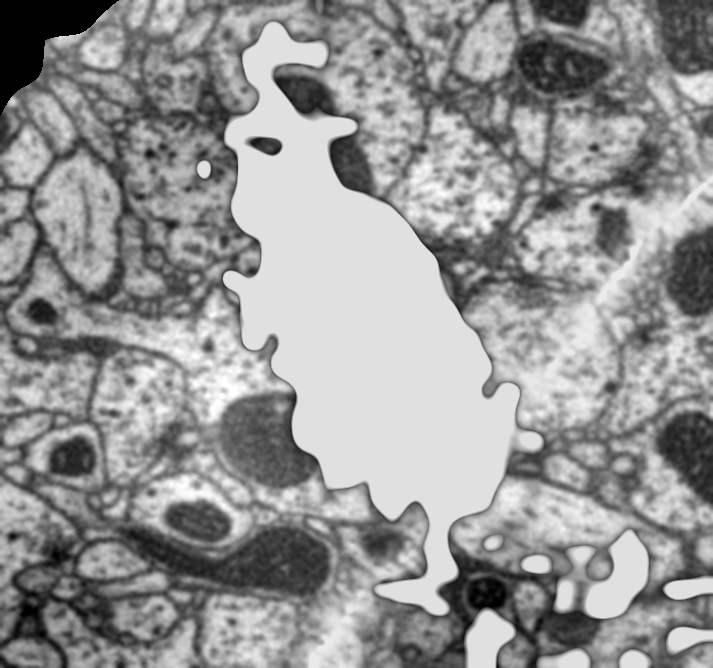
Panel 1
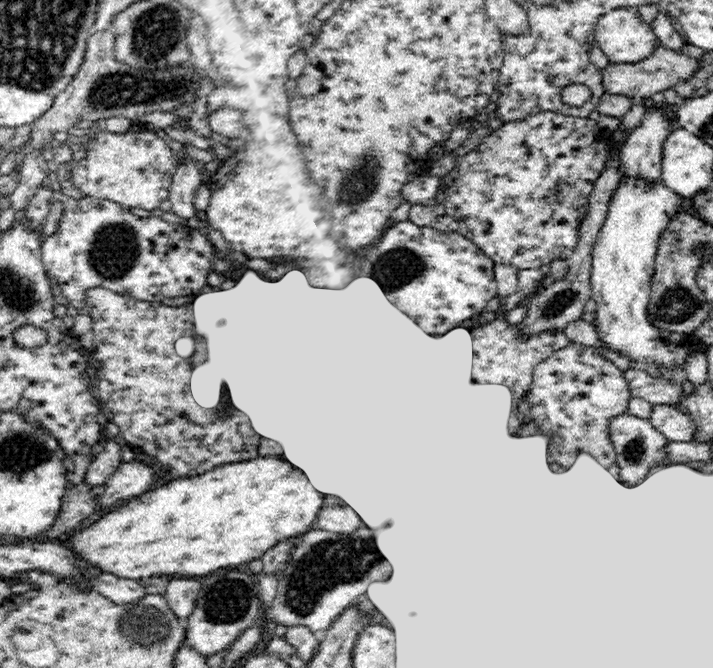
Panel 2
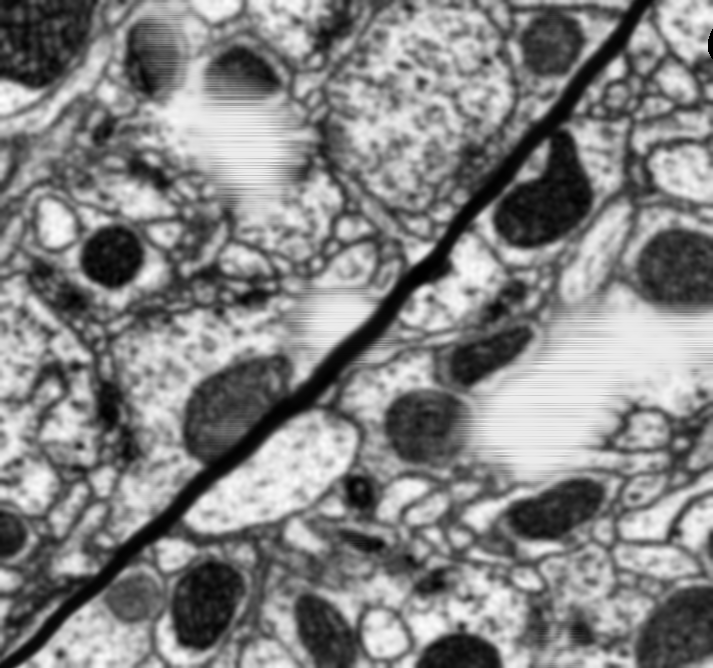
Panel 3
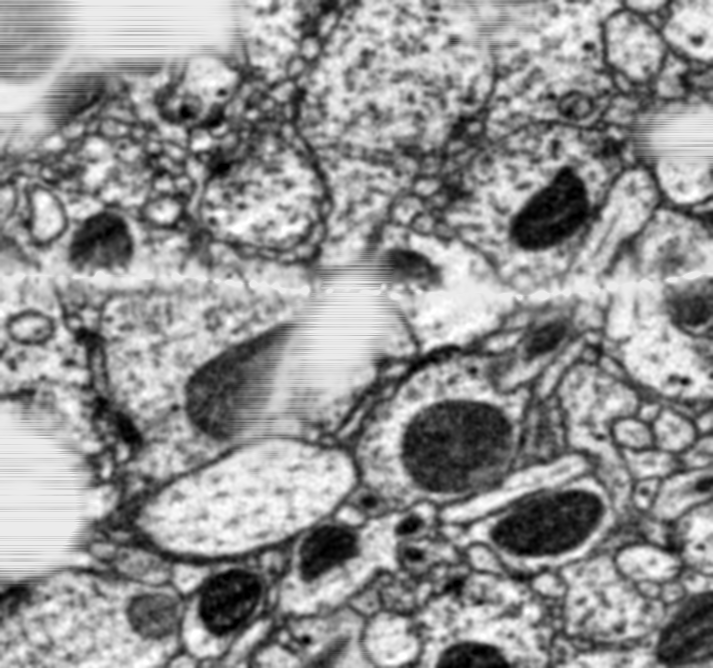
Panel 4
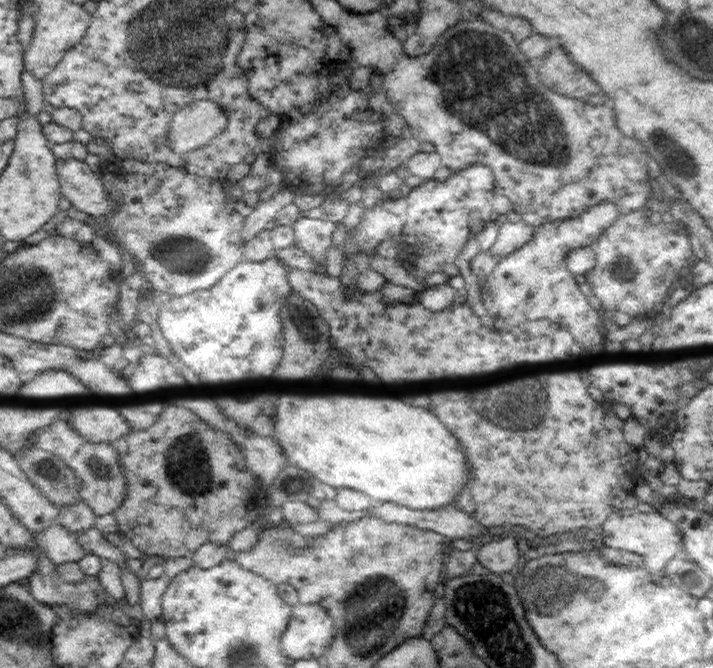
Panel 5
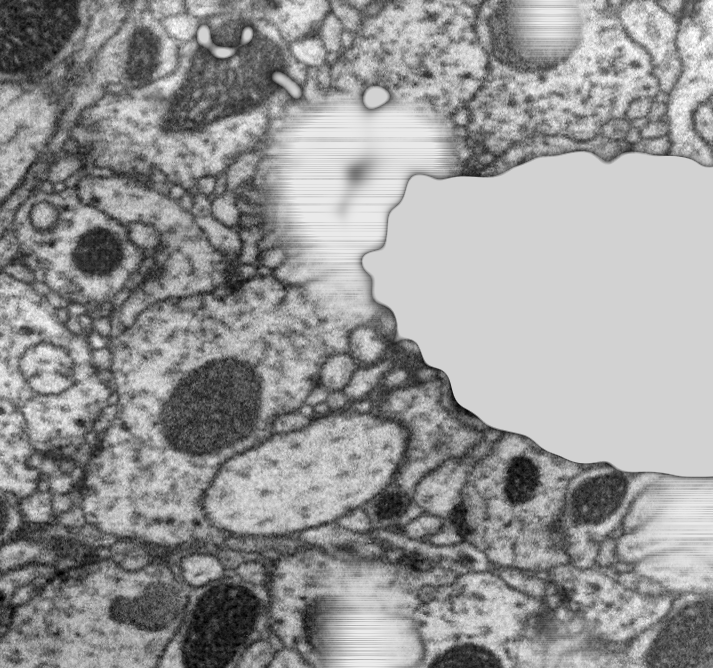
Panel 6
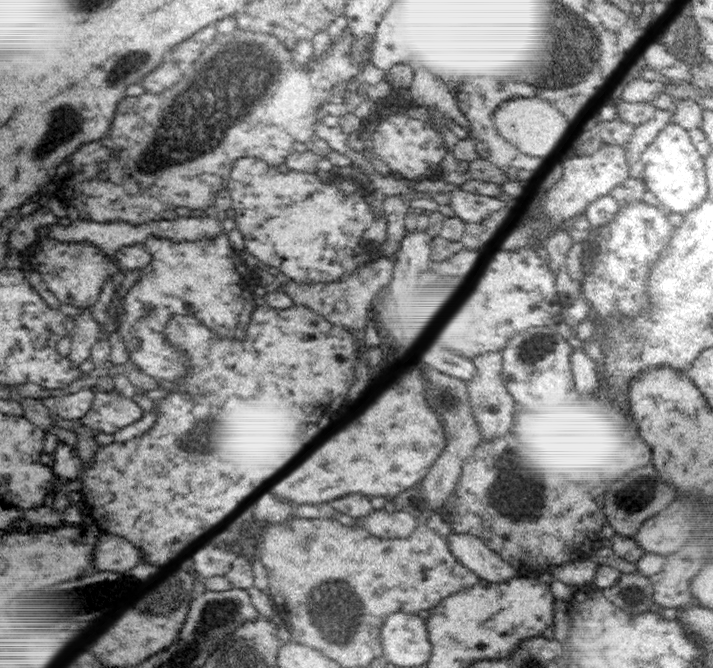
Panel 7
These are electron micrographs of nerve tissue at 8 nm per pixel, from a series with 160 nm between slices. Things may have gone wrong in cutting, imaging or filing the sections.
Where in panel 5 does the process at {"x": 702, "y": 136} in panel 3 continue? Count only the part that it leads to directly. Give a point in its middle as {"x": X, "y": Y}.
{"x": 76, "y": 183}

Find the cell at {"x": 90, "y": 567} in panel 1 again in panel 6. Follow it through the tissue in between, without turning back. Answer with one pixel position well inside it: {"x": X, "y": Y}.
{"x": 682, "y": 572}

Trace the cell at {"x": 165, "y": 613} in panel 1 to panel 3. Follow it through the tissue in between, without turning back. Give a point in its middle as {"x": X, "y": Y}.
{"x": 583, "y": 587}

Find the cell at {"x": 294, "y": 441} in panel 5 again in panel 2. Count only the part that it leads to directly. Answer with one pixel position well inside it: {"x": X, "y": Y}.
{"x": 204, "y": 524}

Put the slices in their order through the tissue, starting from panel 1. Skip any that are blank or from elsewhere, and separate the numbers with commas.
1, 2, 4, 3, 6, 5, 7

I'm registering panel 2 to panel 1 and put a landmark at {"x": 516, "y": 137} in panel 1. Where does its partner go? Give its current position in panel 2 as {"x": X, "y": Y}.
{"x": 208, "y": 155}

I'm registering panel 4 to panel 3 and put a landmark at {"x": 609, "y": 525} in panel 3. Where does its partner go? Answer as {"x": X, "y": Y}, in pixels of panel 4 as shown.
{"x": 625, "y": 531}

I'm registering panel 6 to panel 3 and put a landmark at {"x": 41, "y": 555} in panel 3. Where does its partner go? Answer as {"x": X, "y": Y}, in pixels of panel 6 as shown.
{"x": 28, "y": 542}

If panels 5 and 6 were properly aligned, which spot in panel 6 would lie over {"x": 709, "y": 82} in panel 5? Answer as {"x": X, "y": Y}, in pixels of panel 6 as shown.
{"x": 4, "y": 70}

